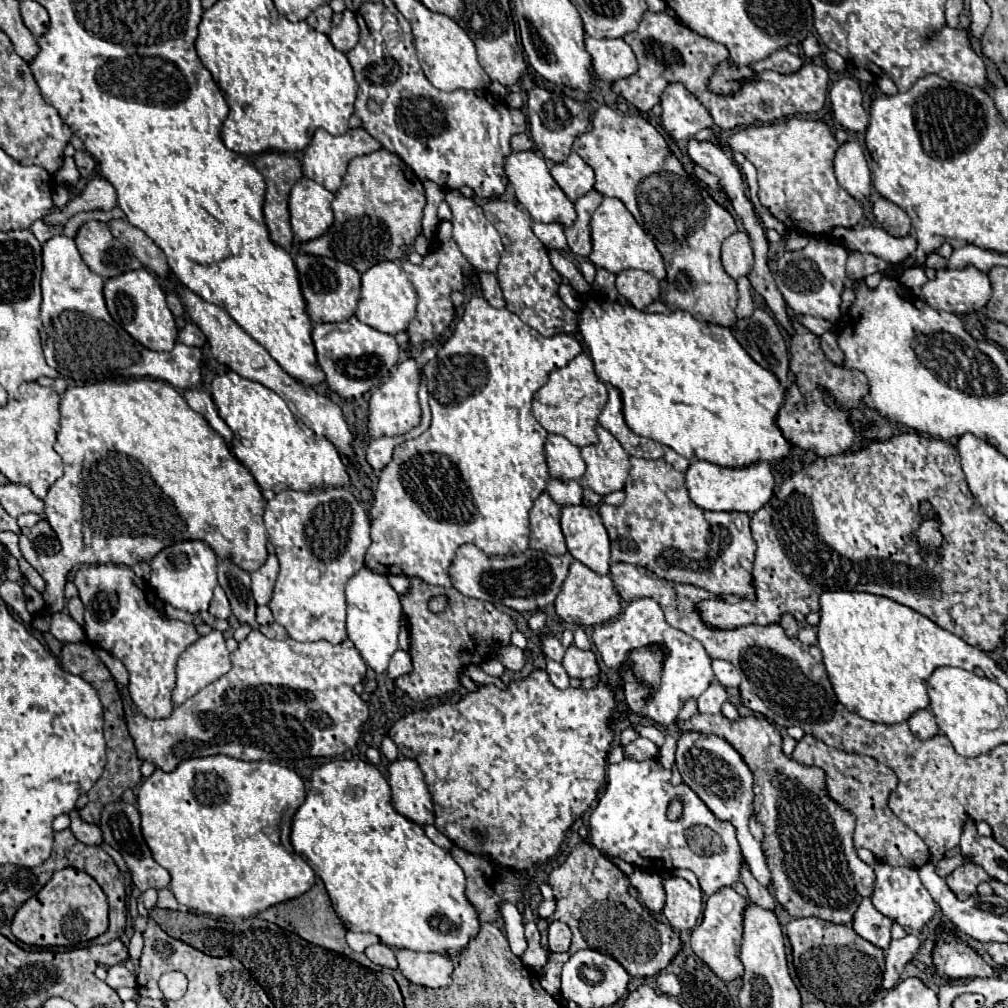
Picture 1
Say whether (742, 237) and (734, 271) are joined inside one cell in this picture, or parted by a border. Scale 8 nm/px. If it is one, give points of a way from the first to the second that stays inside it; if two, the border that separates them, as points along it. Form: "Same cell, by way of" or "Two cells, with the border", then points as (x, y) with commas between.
Same cell, by way of (736, 270)

